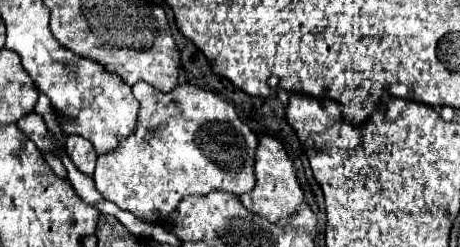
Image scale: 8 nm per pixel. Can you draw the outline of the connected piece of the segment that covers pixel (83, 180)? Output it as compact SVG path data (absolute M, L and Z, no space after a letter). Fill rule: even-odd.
M62 153L60 159L62 159L64 167L68 169L68 181L72 183L72 187L76 189L78 195L80 195L86 203L98 203L98 201L102 201L100 193L98 193L96 187L94 187L94 179L92 179L90 175L82 173L82 171L70 161L70 157L68 157L66 153Z

